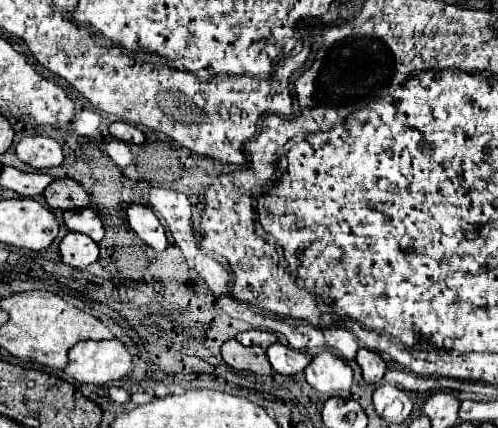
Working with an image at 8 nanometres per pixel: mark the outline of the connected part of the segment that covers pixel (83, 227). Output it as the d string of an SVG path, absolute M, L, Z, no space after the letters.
M94 208L66 210L62 220L68 226L68 230L88 234L92 236L94 242L100 242L104 238L104 222L102 222L102 216Z

